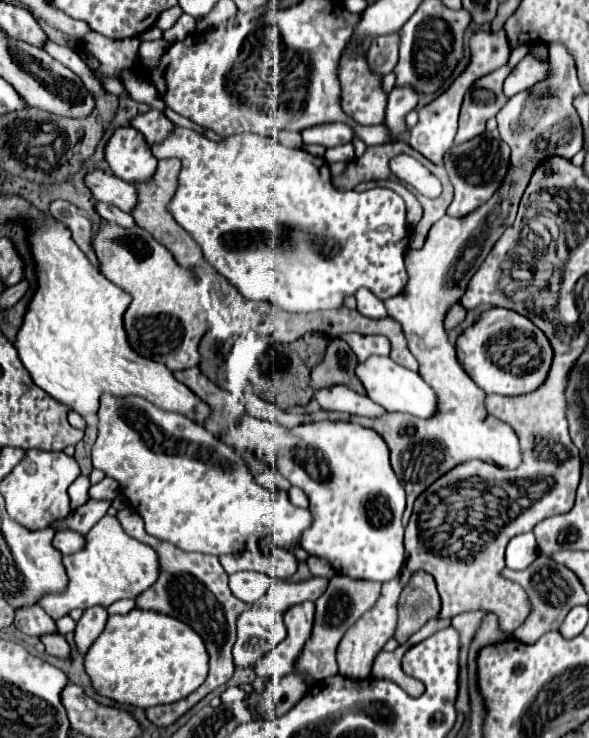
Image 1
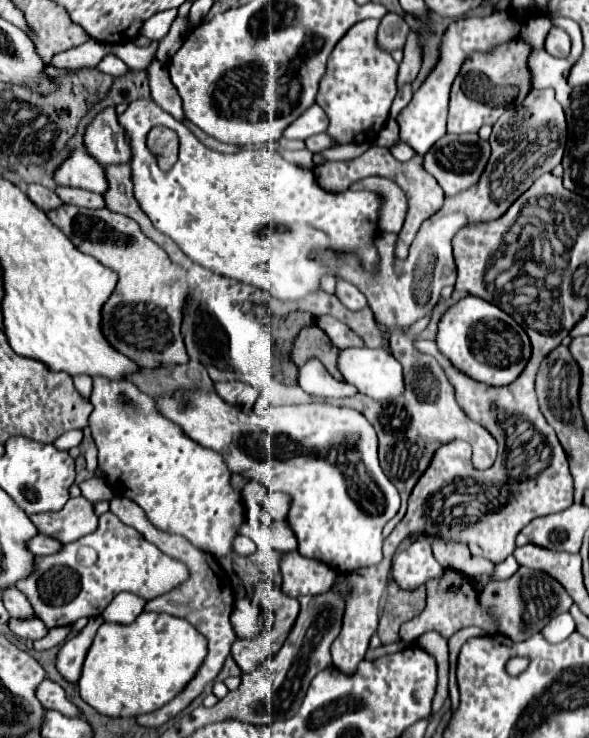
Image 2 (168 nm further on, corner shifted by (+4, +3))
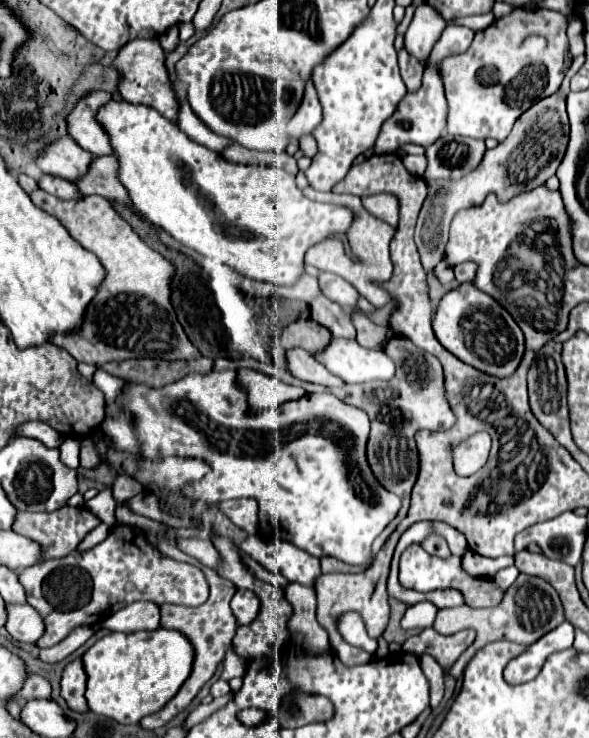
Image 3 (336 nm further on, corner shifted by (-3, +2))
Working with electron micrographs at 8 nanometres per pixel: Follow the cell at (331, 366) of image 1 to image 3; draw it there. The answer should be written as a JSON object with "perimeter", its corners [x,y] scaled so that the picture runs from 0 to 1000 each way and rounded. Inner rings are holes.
{"perimeter":[[[523,432],[523,435],[503,435],[496,440],[489,440],[479,449],[479,467],[486,473],[520,473],[526,481],[540,481],[543,476],[550,476],[564,462],[564,451],[557,451],[557,446],[550,446],[543,438]]]}

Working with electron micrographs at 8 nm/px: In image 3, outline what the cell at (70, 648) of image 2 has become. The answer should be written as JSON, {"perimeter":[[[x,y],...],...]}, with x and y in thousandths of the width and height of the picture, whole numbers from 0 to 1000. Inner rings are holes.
{"perimeter":[[[132,890],[109,904],[105,944],[115,950],[119,961],[146,963],[149,955],[146,955],[143,936],[146,936],[146,909],[143,909],[143,901],[139,901],[139,890]]]}

